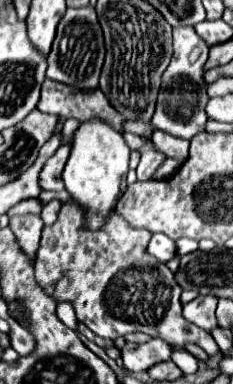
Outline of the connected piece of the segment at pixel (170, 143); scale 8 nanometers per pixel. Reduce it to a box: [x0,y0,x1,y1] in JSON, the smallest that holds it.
[152,131,189,162]

